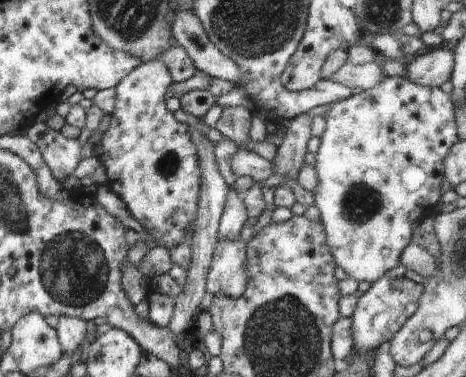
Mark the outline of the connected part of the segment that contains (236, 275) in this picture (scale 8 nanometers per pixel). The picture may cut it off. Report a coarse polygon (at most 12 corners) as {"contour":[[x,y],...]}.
{"contour":[[244,240],[217,242],[206,293],[242,296]]}

